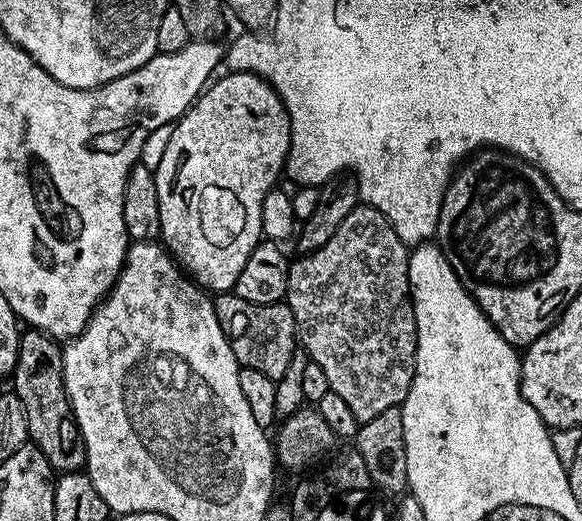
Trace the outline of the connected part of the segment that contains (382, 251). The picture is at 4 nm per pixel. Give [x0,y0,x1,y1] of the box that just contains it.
[285,203,419,422]

